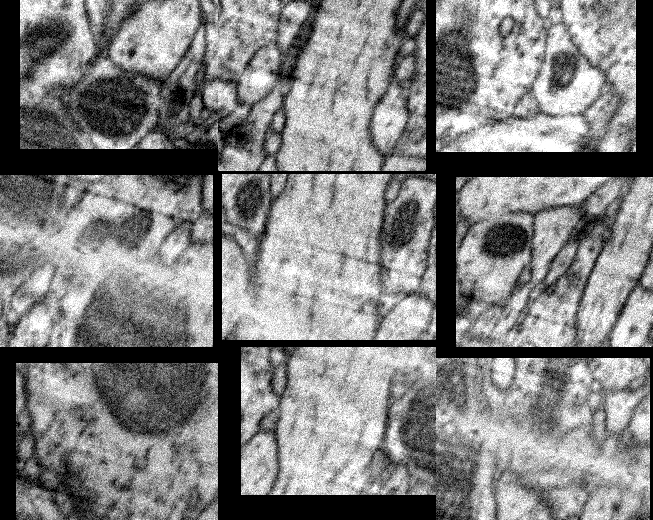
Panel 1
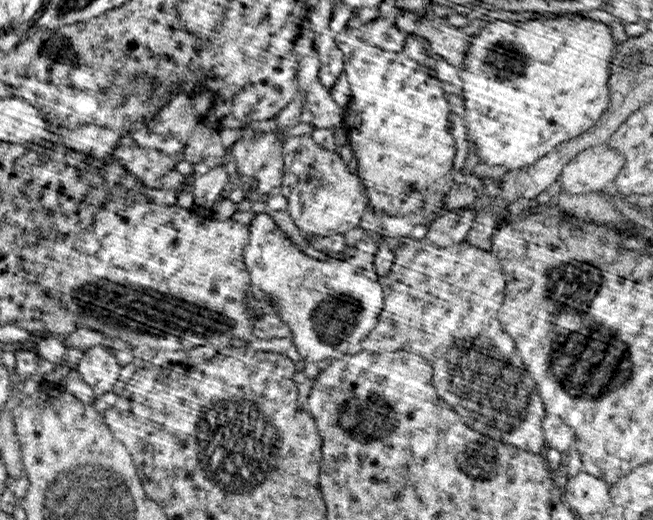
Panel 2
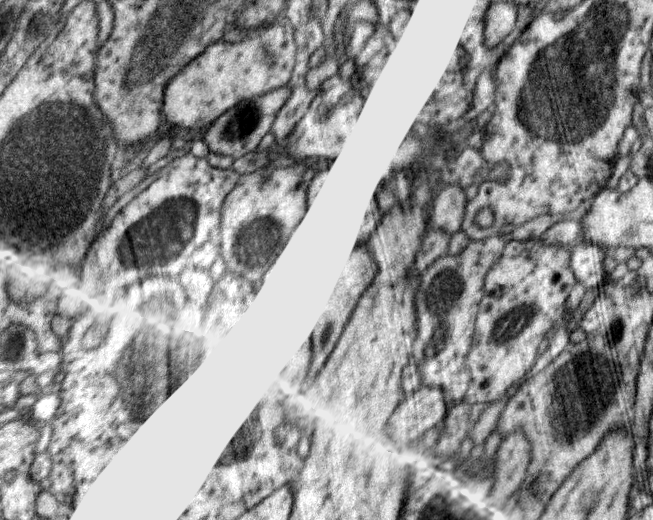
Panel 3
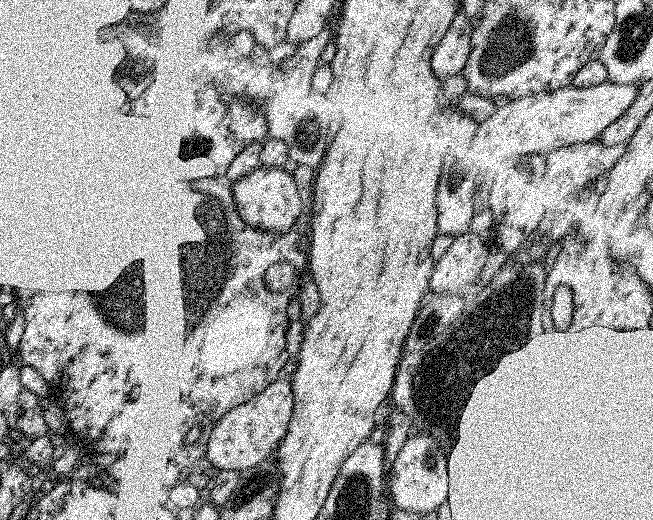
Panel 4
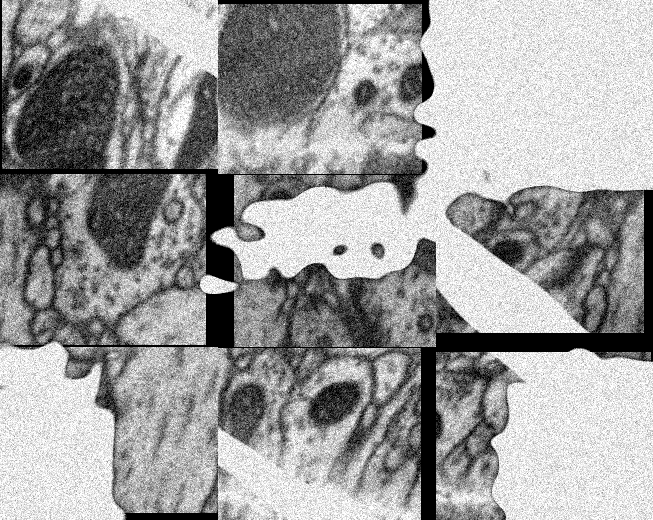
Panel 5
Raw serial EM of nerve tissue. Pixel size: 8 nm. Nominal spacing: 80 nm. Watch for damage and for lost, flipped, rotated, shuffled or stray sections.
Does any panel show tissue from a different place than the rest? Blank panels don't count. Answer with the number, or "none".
2

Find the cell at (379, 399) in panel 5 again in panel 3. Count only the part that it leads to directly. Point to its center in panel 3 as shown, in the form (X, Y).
(586, 260)

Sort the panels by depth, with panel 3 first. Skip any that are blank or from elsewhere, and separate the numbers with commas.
3, 5, 1, 4

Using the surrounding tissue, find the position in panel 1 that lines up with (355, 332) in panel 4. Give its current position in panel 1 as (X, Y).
(346, 372)

